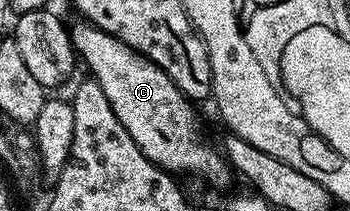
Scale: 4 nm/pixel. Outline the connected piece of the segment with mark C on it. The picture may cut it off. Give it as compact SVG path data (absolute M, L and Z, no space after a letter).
M85 19L75 22L75 25L69 26L74 52L81 60L82 57L86 60L89 76L100 83L108 103L112 103L112 111L116 111L116 119L120 119L124 131L136 139L136 147L144 151L153 165L159 165L171 174L187 173L190 177L203 177L208 184L224 188L232 178L230 162L202 138L202 129L198 126L195 106L190 98L182 94L169 75L143 53L138 53Z

